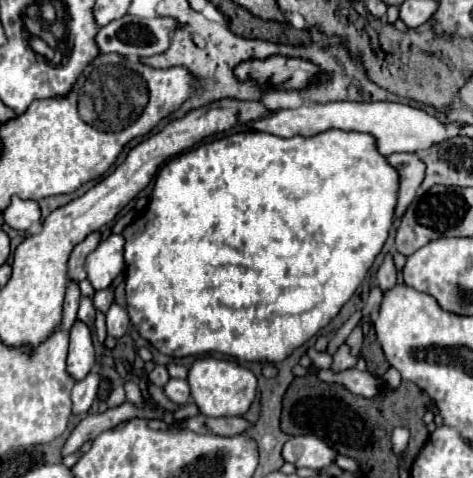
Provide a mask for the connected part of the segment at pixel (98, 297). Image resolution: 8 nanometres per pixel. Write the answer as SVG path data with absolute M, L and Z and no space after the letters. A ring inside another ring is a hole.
M107 287L107 289L103 289L103 291L97 291L95 297L93 297L93 303L95 303L95 307L97 307L101 313L105 313L105 311L109 309L109 305L113 303L113 289Z

